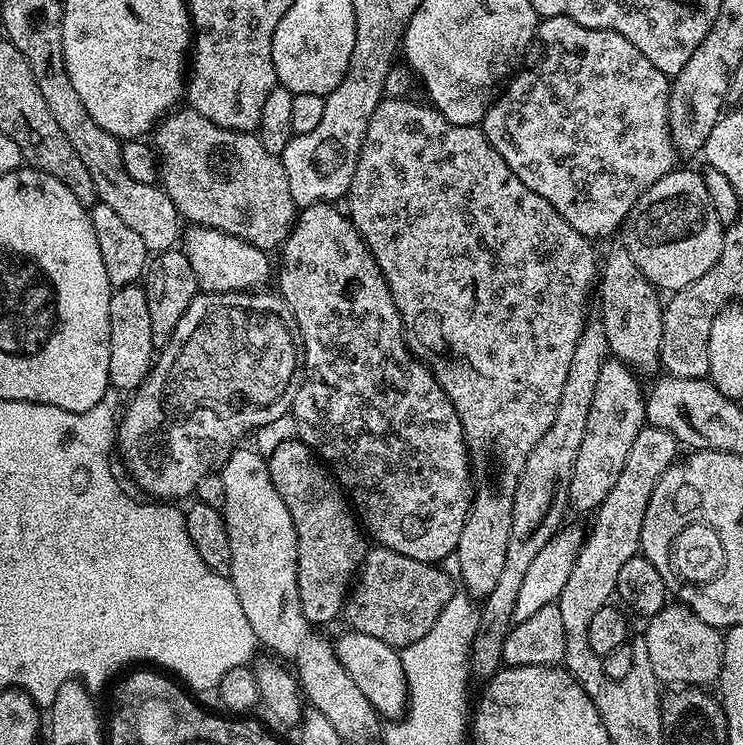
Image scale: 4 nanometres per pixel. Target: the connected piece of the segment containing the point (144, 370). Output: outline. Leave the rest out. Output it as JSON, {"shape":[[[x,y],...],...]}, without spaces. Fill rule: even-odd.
{"shape":[[[139,283],[115,289],[110,298],[110,374],[113,389],[131,394],[148,377],[154,363],[154,349],[150,334],[150,306],[147,291]]]}

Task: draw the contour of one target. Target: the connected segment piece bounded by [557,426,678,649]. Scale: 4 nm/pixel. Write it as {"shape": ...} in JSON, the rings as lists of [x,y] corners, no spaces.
{"shape":[[[645,426],[638,438],[634,438],[630,454],[626,454],[626,466],[622,466],[622,474],[618,474],[614,490],[610,490],[599,508],[595,509],[596,520],[592,530],[589,529],[576,556],[575,566],[557,600],[562,626],[565,627],[566,649],[570,649],[570,620],[580,620],[582,612],[595,615],[609,603],[615,595],[618,571],[623,563],[640,552],[642,518],[646,518],[646,506],[650,506],[654,486],[658,486],[664,471],[677,459],[676,448],[678,441],[666,430]]]}

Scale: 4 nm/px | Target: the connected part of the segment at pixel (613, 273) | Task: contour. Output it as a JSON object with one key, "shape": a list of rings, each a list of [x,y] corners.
{"shape":[[[617,246],[609,250],[605,260],[603,257],[602,267],[598,272],[598,292],[599,288],[604,305],[601,306],[598,316],[606,326],[609,353],[623,364],[627,364],[636,374],[659,369],[664,317],[662,296],[656,285],[644,277],[642,270],[638,270],[627,248]]]}

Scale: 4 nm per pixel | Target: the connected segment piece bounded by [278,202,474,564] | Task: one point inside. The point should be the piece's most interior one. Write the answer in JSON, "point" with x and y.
{"point":[371,411]}

